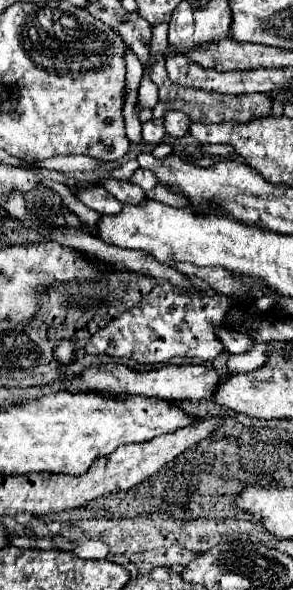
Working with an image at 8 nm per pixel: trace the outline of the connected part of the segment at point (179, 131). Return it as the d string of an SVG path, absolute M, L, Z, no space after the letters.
M167 111L163 117L163 125L169 137L183 137L187 135L187 125L191 123L191 119L187 119L187 115L183 115L181 111Z

